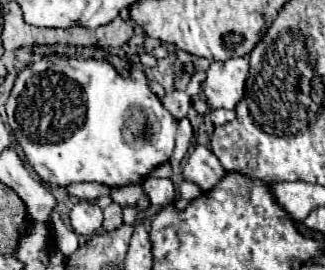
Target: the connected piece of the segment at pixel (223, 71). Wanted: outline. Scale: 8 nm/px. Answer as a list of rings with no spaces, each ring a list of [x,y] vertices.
[[[230,57],[226,61],[212,61],[208,71],[206,71],[206,81],[202,85],[204,95],[206,95],[206,103],[212,109],[220,109],[220,107],[234,109],[244,95],[244,83],[248,79],[248,71],[250,71],[248,57]]]

